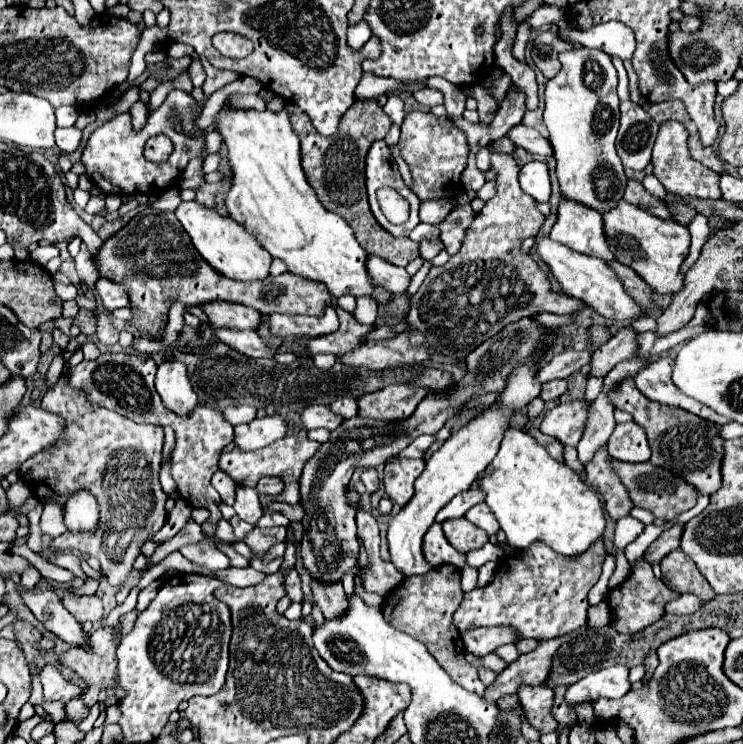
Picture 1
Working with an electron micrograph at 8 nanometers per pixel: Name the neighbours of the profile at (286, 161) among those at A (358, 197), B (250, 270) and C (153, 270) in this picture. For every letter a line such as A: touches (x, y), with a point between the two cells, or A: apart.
A: touches (330, 209)
B: touches (251, 235)
C: touches (311, 279)

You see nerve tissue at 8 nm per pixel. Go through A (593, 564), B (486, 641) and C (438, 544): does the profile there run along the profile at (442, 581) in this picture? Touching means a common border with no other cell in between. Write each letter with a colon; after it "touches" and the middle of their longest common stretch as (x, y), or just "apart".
A: touches (453, 614)
B: touches (463, 643)
C: touches (448, 563)

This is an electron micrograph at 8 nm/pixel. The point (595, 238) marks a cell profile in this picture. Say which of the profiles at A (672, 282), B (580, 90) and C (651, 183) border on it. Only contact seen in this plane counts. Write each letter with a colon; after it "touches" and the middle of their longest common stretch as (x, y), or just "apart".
A: touches (605, 238)
B: touches (582, 203)
C: apart

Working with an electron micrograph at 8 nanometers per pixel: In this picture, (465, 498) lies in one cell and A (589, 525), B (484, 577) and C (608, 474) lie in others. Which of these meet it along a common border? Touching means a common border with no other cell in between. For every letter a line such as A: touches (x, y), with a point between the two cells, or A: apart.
A: touches (482, 494)
B: apart
C: apart

